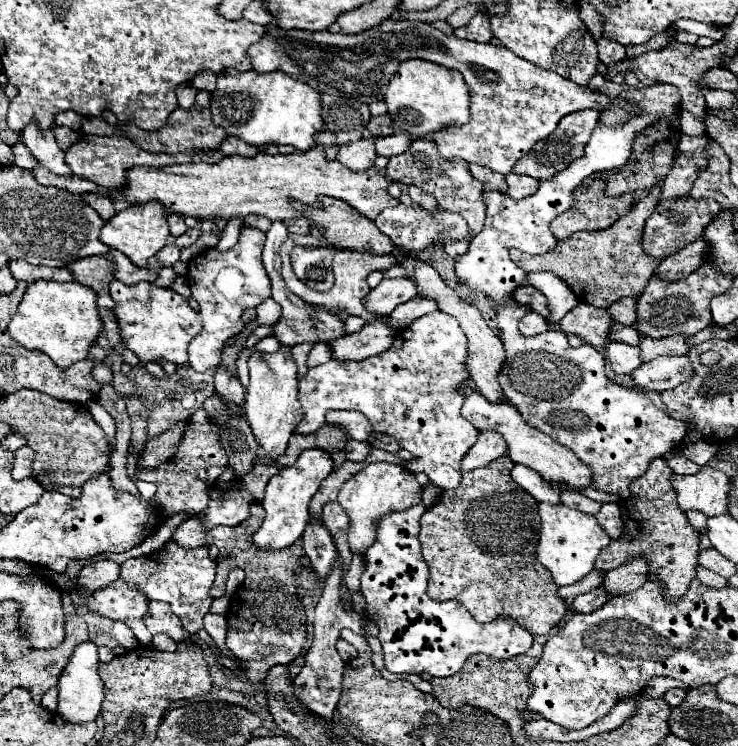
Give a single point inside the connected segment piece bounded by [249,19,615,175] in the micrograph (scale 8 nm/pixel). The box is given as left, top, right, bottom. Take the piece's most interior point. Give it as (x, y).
(514, 104)

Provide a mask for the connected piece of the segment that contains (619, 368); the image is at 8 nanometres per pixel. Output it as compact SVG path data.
M611 341L605 349L605 355L615 373L631 373L633 369L637 369L643 363L639 347L631 347L627 343Z

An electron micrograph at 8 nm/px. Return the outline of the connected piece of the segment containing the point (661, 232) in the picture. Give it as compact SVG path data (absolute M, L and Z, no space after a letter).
M689 195L681 199L665 199L665 203L659 203L653 211L653 215L645 223L643 231L643 251L651 257L665 259L667 255L675 255L685 245L693 243L699 235L703 235L705 227L721 213L721 207L715 199L689 199Z

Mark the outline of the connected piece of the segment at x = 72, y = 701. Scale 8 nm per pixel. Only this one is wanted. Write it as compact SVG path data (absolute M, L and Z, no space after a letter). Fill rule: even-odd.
M81 643L75 647L73 655L69 657L67 667L59 677L59 715L69 723L87 723L95 721L103 703L103 683L99 683L97 673L97 645L95 643Z

